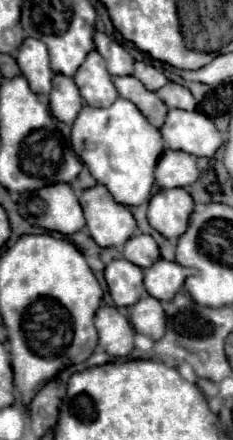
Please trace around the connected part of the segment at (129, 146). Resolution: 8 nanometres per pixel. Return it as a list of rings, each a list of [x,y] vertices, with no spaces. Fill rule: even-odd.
[[[117,98],[109,108],[83,106],[71,130],[71,144],[75,154],[89,166],[93,178],[107,186],[107,190],[125,202],[125,206],[139,206],[149,200],[155,182],[153,170],[157,158],[165,150],[159,130],[125,98]]]

